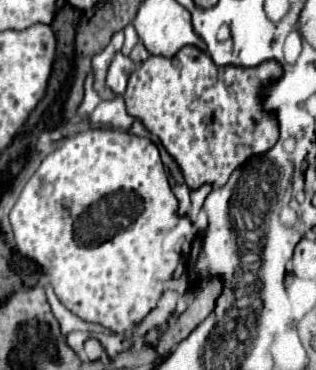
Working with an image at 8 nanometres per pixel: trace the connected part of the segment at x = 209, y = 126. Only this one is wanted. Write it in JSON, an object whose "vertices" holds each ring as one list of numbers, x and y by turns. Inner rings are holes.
{"vertices":[[185,46,185,48,179,50,173,58,149,56,147,60,143,60,143,62,135,68,135,72,131,74,123,98,125,98,125,104,127,104,127,112,129,112,131,116,139,118,139,120,147,126,149,132,153,132,155,136,159,136,161,144,163,144,163,146,167,148,167,152,177,160,177,164,179,164,181,170,183,170,185,184,187,184,189,188,199,188,199,186,205,184,205,182,209,182,209,184,213,184,213,186,223,186,223,184,229,180,231,172,233,172,237,166,241,166,249,156,253,156,253,154,265,154,265,152,267,152,267,150,277,142,277,138,279,138,279,122,275,122,275,114,263,114,263,102,259,102,259,98,263,98,263,88,267,86,267,82,275,82,275,78,279,78,281,72,283,72,283,68,281,68,281,64,275,62,275,60,267,60,267,62,255,66,255,68,217,66,217,64,213,64,213,60,209,58,209,54,201,52,201,50,195,48,195,46],[217,106,223,106,223,108,227,106,227,108,225,108,225,110,227,110,227,126,225,126,225,128,221,126,221,130,219,130,219,126,217,126,217,118,215,118,215,110,217,110]]}

